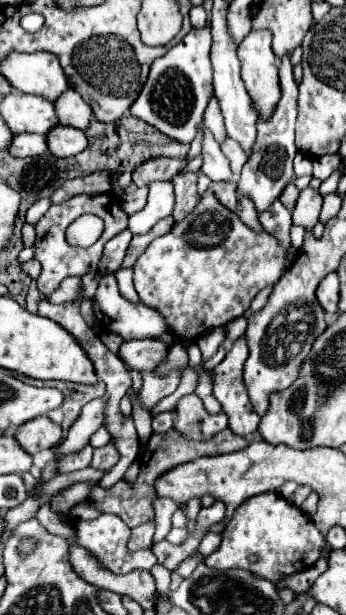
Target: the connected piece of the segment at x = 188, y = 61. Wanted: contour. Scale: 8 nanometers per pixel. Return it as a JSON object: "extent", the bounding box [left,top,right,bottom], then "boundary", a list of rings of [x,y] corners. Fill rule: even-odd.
{"extent":[131,29,213,143],"boundary":[[[193,29],[175,47],[151,65],[149,79],[133,103],[131,113],[149,125],[155,125],[161,133],[177,139],[179,143],[191,143],[203,121],[203,111],[209,103],[213,89],[213,69],[209,59],[211,29]]]}

